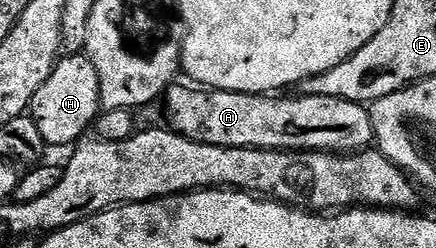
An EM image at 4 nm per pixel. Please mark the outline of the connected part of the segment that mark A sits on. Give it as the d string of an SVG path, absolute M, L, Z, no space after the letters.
M173 85L164 92L162 96L162 106L164 109L164 114L166 116L166 123L171 130L175 131L177 135L184 136L185 139L194 141L195 143L205 143L206 145L214 145L215 147L257 147L258 149L270 149L271 151L330 151L333 153L355 153L357 151L362 151L371 148L374 143L374 136L372 134L372 117L369 108L363 103L355 103L354 101L346 101L345 99L339 99L338 97L314 97L313 95L301 95L297 94L296 99L280 99L284 97L277 97L272 93L265 93L263 95L243 95L237 91L213 91L211 89L201 89L196 85L187 85L188 87L179 87L179 85Z

